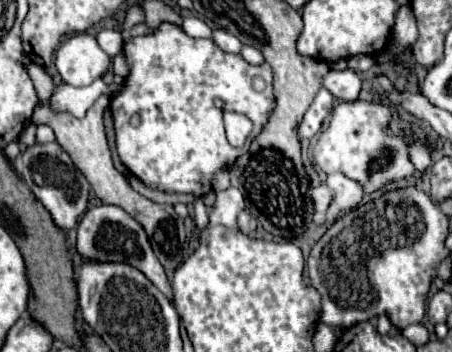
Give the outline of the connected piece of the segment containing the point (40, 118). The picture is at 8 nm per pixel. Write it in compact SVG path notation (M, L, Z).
M24 58L24 64L26 64L26 70L30 74L30 78L34 80L34 86L36 86L36 92L38 92L38 98L42 102L42 108L34 108L36 112L32 114L32 122L34 124L48 124L54 134L56 134L56 140L60 142L60 146L70 154L70 158L74 160L76 168L86 176L86 180L90 182L92 190L96 192L96 198L102 202L102 204L114 204L118 208L122 208L124 212L128 212L134 220L138 220L142 224L142 228L146 230L148 238L150 238L150 244L152 244L152 250L154 254L158 256L158 260L162 262L162 266L166 268L166 272L170 274L170 268L176 270L176 266L180 266L182 262L182 242L180 240L186 240L186 232L184 232L184 220L174 212L174 208L170 204L154 204L150 200L146 200L144 196L140 196L138 192L134 192L130 188L130 184L126 182L126 178L114 168L112 164L112 156L110 156L110 148L108 148L108 140L106 140L106 134L104 134L104 124L102 124L102 114L104 110L108 108L108 102L110 98L106 94L102 94L96 104L88 110L88 114L78 120L70 114L54 114L50 108L48 108L48 100L50 100L50 94L54 90L54 82L52 78L46 74L46 70L38 64L28 64L28 60Z

